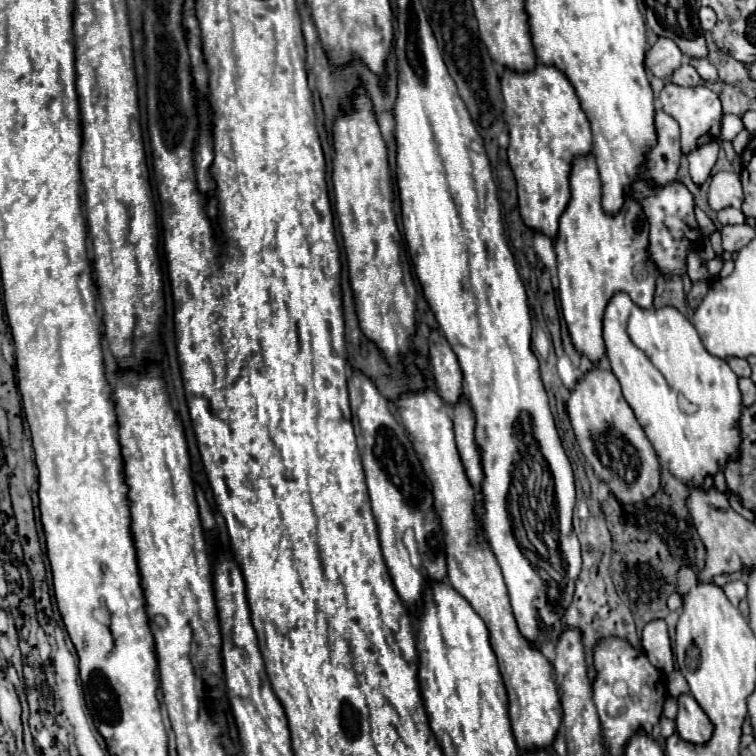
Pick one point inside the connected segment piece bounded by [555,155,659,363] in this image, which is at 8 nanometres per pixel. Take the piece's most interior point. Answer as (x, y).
(597, 256)

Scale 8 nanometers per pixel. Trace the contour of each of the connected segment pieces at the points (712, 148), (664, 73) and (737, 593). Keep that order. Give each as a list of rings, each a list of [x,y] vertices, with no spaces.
[[[711,141],[703,147],[697,147],[695,151],[691,151],[687,155],[689,159],[689,171],[691,171],[691,179],[701,185],[709,175],[711,175],[711,169],[717,161],[717,153],[719,153],[719,141]]]
[[[659,37],[657,43],[647,51],[645,67],[661,79],[669,79],[675,69],[679,69],[683,61],[683,53],[679,51],[677,43],[667,37]]]
[[[733,581],[733,583],[723,585],[723,591],[725,591],[727,599],[737,607],[739,601],[745,599],[745,595],[747,595],[747,585],[743,581]]]

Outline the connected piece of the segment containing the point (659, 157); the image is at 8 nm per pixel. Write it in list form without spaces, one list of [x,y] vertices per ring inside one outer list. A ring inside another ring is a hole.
[[[657,109],[655,127],[659,139],[645,161],[645,177],[657,185],[667,185],[675,179],[681,161],[679,125],[673,117]]]

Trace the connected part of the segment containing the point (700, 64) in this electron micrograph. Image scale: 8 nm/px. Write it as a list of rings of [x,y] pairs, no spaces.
[[[693,59],[691,65],[699,71],[699,75],[701,75],[705,81],[709,81],[709,83],[717,83],[717,81],[719,81],[719,75],[717,75],[715,67],[713,67],[707,59]]]

